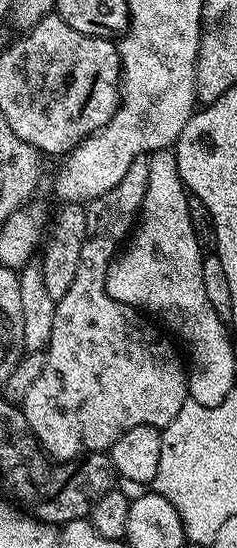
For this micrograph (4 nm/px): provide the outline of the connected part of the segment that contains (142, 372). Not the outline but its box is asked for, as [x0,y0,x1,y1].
[23,157,189,464]

